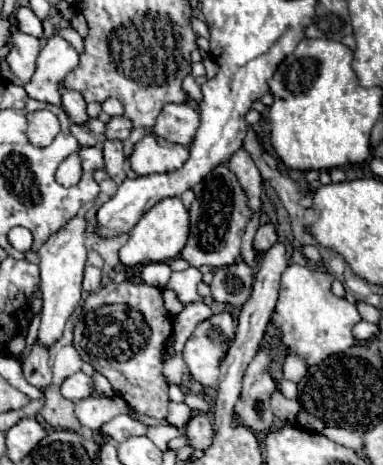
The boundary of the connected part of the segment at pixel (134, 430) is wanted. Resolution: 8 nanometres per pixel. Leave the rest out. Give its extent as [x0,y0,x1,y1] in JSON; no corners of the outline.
[100,415,146,443]

